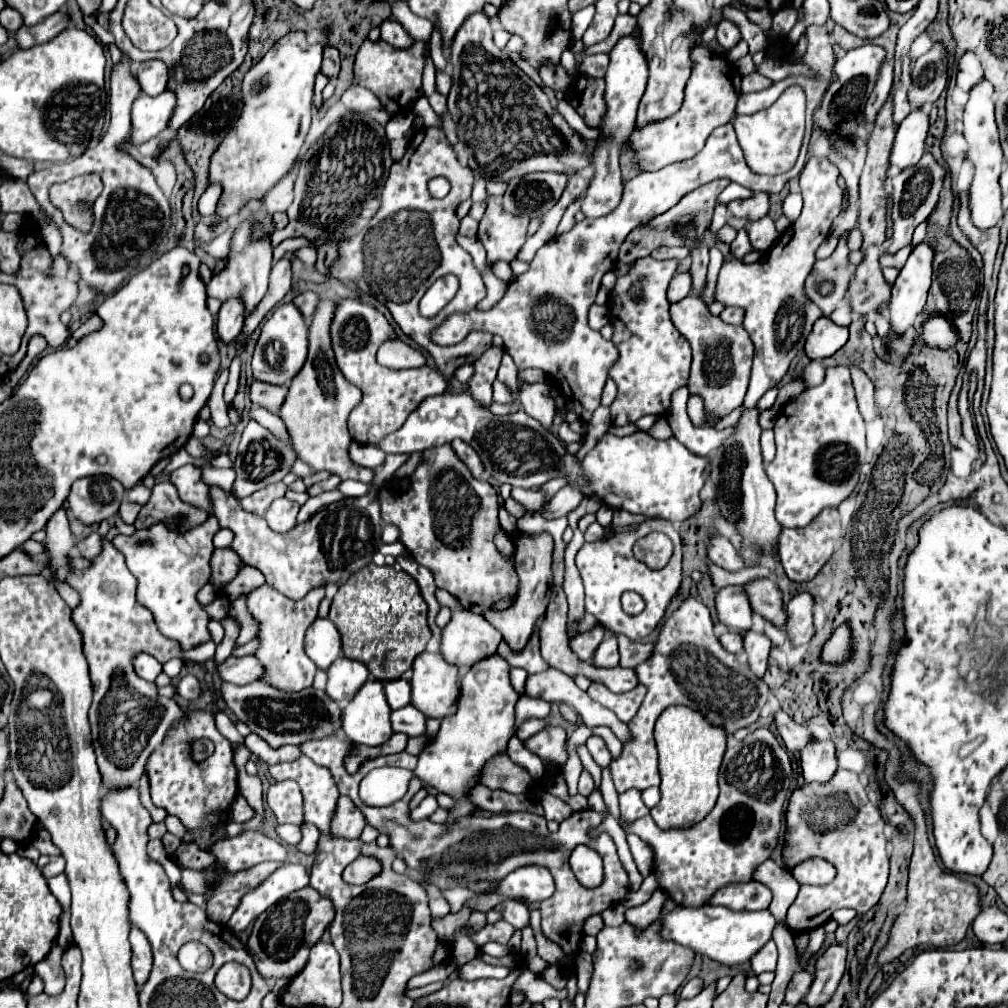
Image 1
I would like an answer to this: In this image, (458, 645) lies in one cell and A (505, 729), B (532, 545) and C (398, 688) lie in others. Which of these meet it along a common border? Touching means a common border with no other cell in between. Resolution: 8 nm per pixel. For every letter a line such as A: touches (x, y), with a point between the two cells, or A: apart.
A: touches (480, 659)
B: touches (484, 618)
C: apart

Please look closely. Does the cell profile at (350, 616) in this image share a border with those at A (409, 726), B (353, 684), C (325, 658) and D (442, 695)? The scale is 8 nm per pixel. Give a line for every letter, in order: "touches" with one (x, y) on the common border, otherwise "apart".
A: apart
B: touches (359, 661)
C: touches (339, 633)
D: touches (415, 658)

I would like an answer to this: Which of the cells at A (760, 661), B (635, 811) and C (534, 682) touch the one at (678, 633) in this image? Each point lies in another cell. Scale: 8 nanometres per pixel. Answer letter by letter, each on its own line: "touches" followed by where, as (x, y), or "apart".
A: touches (751, 670)
B: touches (629, 788)
C: touches (630, 735)

